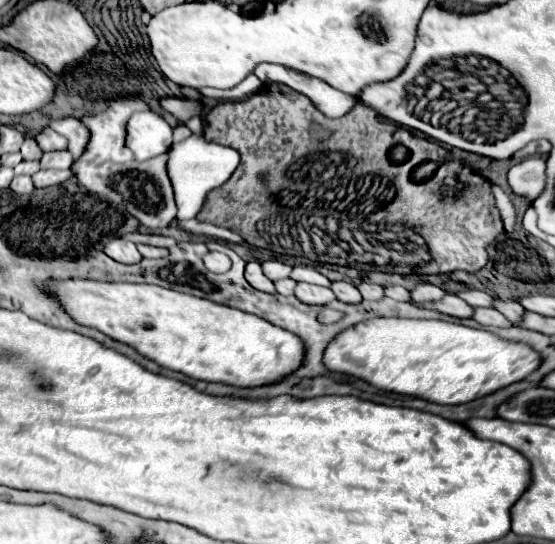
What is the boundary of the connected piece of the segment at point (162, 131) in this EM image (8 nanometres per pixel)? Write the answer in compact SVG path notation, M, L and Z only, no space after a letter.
M152 110L134 112L126 124L126 146L134 152L136 160L144 162L168 152L172 146L172 128Z

